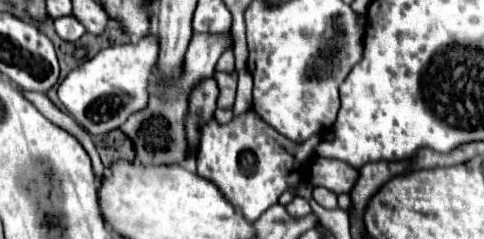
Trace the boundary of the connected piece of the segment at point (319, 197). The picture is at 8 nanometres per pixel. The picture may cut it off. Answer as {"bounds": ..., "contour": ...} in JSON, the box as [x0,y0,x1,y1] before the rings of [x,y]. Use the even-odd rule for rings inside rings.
{"bounds":[314,187,338,209],"contour":[[[314,187],[314,199],[316,199],[324,209],[338,209],[336,193],[328,191],[326,187]]]}

